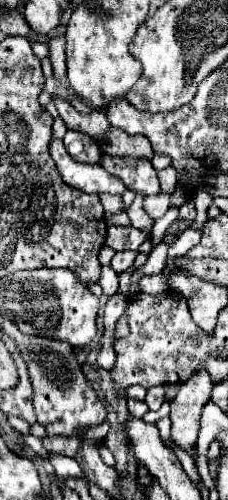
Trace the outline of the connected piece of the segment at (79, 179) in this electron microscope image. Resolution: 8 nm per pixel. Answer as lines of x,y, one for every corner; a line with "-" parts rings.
52,140
50,142
50,154
56,162
56,168
62,176
62,180
72,186
72,188
82,188
84,192
108,192
108,194
118,194
122,196
126,192
124,184
116,180
110,172
104,172
100,164
80,164
68,156
62,140

